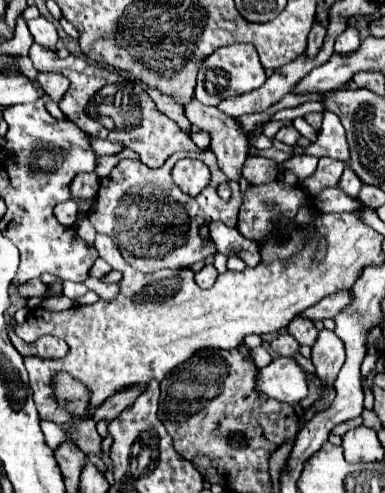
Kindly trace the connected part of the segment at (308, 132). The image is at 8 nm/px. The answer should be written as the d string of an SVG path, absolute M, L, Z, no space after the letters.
M296 118L292 124L294 124L294 128L296 128L296 130L298 130L298 132L300 132L304 138L308 138L312 144L316 142L318 132L316 132L316 130L314 130L314 128L312 128L312 126L310 126L310 124L304 120L304 118Z

